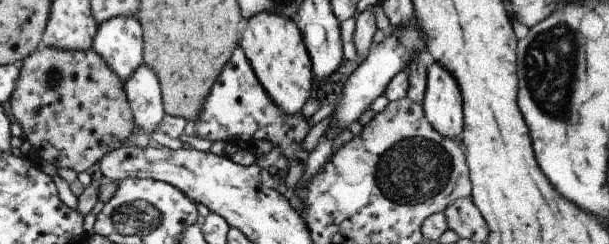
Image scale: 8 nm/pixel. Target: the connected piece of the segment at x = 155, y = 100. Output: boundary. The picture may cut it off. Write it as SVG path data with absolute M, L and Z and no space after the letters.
M143 64L122 86L134 127L151 135L164 118L159 82Z

